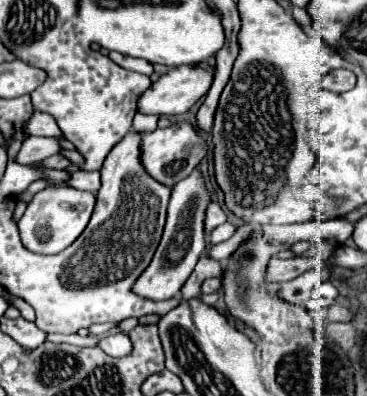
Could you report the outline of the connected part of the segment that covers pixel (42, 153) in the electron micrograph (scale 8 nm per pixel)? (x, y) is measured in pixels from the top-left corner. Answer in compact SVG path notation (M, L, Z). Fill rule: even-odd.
M30 136L22 142L20 152L16 154L16 162L18 164L34 164L38 160L44 160L52 154L58 154L60 144L58 138L38 138L38 136Z

